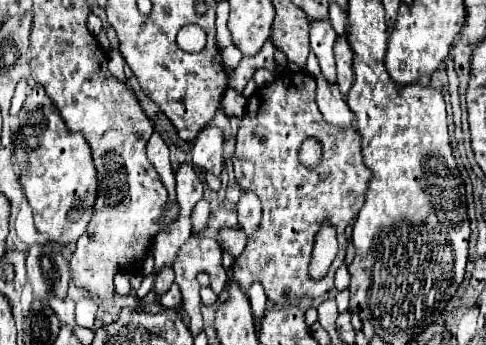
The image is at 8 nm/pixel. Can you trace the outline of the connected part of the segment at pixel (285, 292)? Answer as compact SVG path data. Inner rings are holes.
M279 72L271 84L257 88L253 96L247 100L245 116L237 132L237 148L233 154L235 178L237 184L243 188L243 192L255 192L259 196L263 206L263 218L257 234L253 234L247 240L245 252L233 264L233 280L239 284L241 290L245 290L245 294L255 282L259 282L267 294L269 304L275 306L295 304L301 298L321 298L329 290L333 290L335 270L345 260L345 248L347 248L345 226L359 214L359 208L365 204L365 188L369 188L369 178L371 178L369 168L363 164L361 156L361 136L353 128L337 130L321 118L321 112L315 102L315 88L317 82L307 72ZM309 136L315 136L323 142L323 160L313 170L303 168L297 160L297 150L301 142ZM323 220L331 220L331 224L337 226L339 254L333 260L329 272L323 278L315 280L309 276L309 262L313 252L313 240Z

